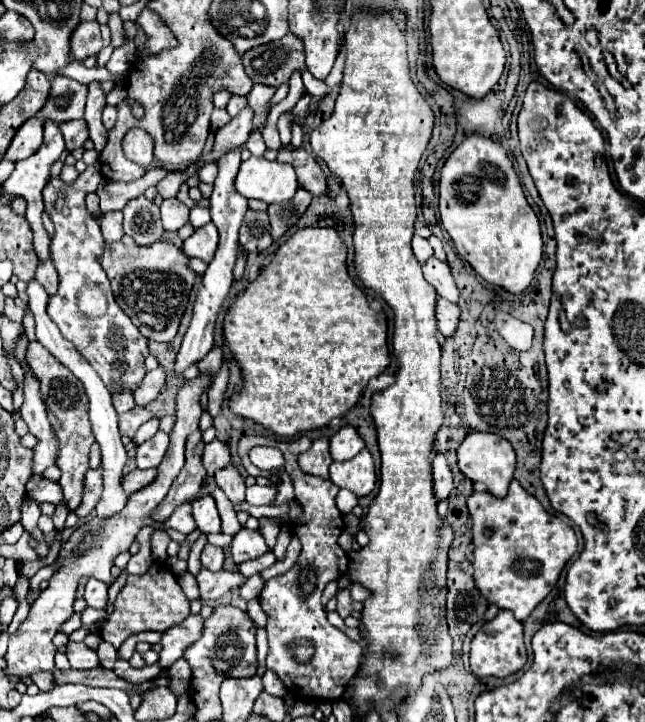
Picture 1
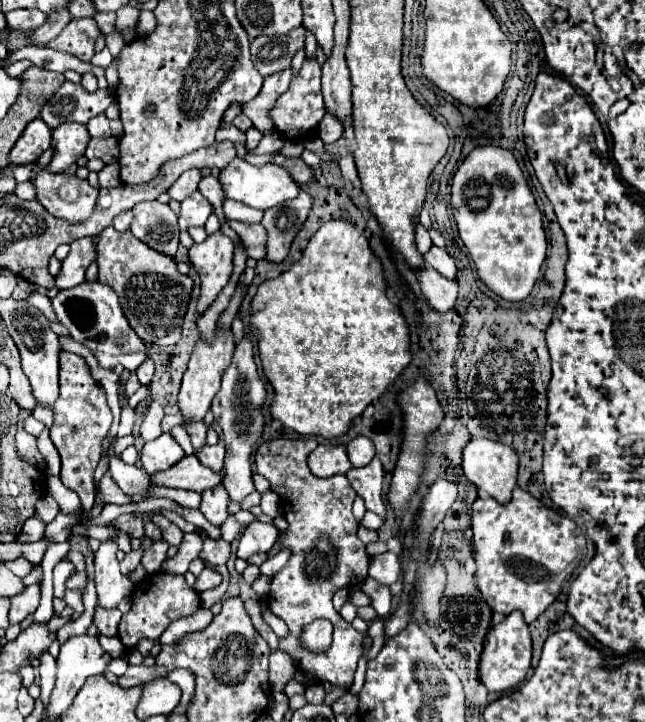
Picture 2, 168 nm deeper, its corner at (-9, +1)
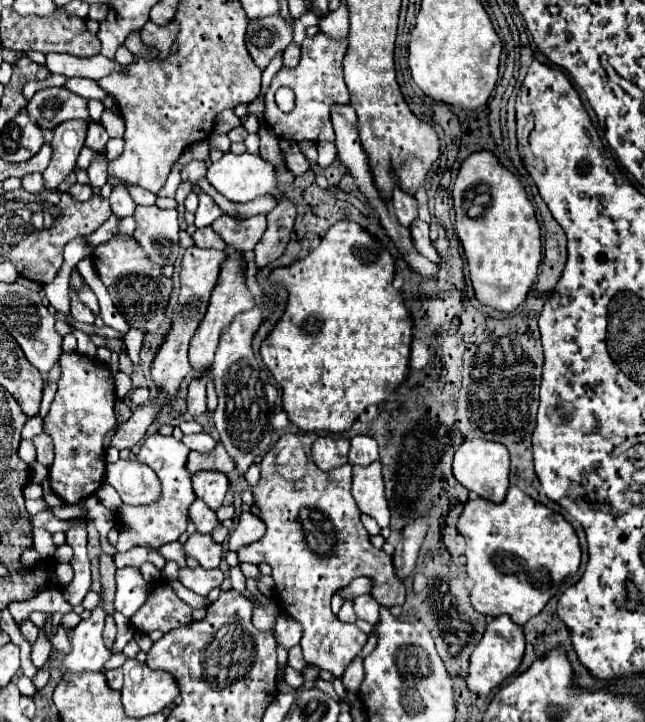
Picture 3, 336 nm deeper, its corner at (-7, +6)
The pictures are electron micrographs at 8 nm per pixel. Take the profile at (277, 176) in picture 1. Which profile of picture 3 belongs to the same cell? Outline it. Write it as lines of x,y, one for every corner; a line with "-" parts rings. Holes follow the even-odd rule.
249,152
237,156
237,154
223,154
221,160
213,162
207,170
207,180
211,182
211,186
221,192
227,200
231,202
249,202
261,196
273,196
273,198
281,198
283,192
277,184
277,176
275,176
275,166
271,166
269,162
261,160
259,156
253,156

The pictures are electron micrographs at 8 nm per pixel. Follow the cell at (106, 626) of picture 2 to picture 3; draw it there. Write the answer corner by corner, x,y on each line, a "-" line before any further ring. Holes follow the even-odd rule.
109,614
109,616
107,616
107,620
105,620
105,630
103,630
103,640
105,640
107,648
111,648
111,646
113,646
115,636
117,636
117,626
115,626
113,616

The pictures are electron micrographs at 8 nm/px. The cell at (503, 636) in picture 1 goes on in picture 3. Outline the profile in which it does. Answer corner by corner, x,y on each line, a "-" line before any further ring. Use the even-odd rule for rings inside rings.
499,616
487,622
487,630
479,644
475,646
475,652
471,654
471,666
469,666
469,676
467,676
467,686
475,694
489,694
493,688
497,688
501,682
505,682
521,664
525,652
525,636
523,628
515,624
509,616

